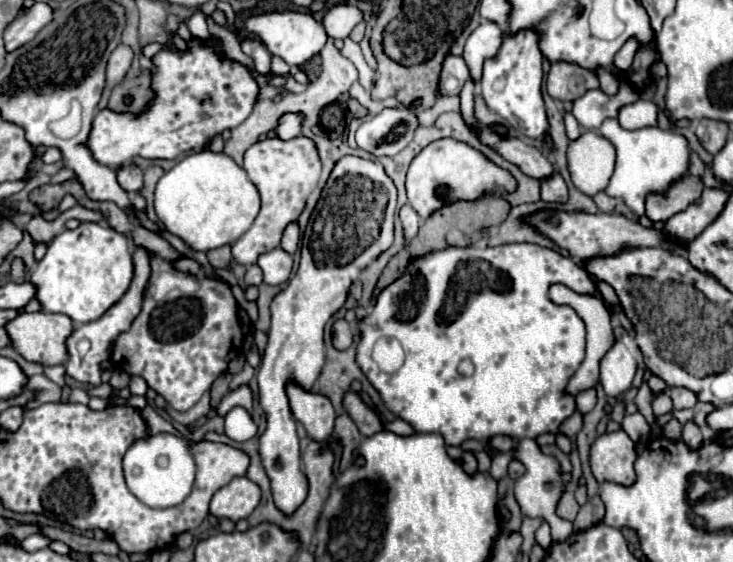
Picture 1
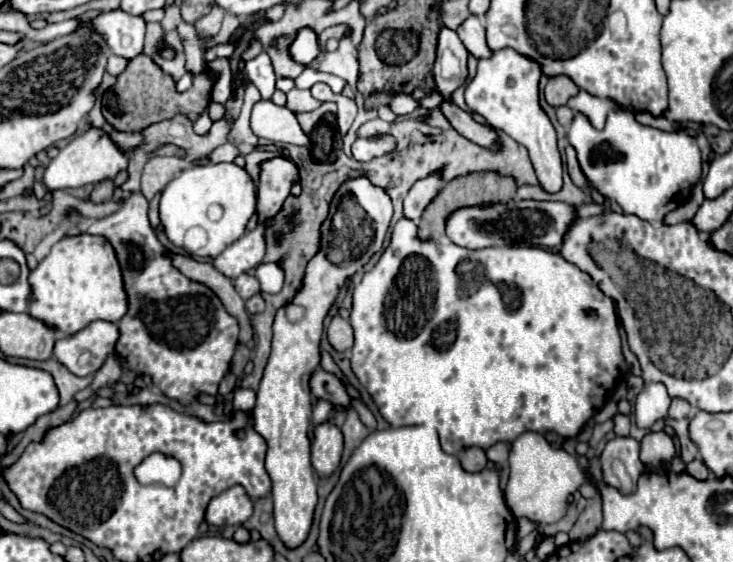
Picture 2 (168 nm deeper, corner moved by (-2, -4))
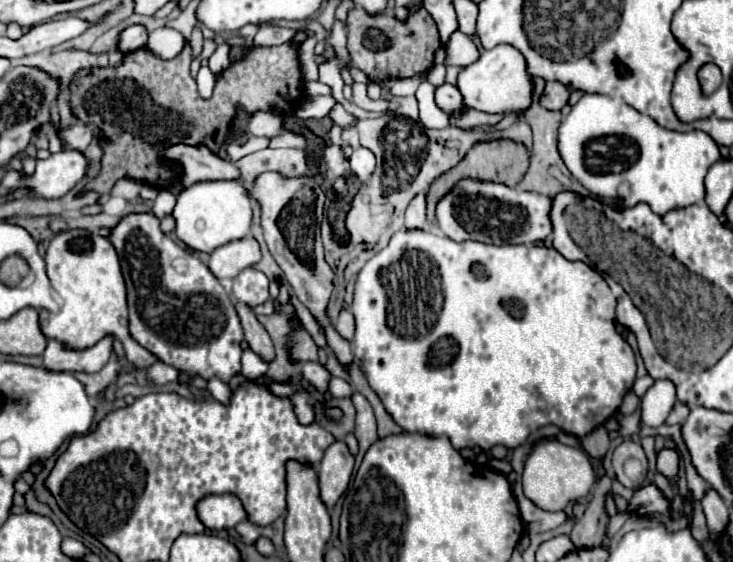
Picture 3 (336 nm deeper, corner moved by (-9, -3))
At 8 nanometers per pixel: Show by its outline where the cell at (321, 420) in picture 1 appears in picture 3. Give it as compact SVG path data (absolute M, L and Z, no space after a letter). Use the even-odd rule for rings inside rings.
M333 441L333 445L325 449L317 475L319 475L321 499L327 505L327 509L331 509L335 501L341 497L341 493L347 489L353 465L355 459L345 441Z

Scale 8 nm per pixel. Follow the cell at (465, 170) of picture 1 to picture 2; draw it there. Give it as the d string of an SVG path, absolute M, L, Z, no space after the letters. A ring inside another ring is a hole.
M430 174L428 178L418 180L418 182L410 188L408 196L404 198L404 216L406 216L408 220L412 220L412 222L418 222L420 216L422 216L422 212L424 212L424 208L426 208L426 206L430 204L430 200L438 194L440 186L442 186L440 174Z

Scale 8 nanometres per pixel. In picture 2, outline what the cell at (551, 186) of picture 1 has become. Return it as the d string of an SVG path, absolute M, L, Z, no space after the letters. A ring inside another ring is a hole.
M512 48L496 50L492 52L490 58L478 60L476 76L468 80L464 90L464 100L468 108L484 116L492 128L506 132L516 142L526 146L540 186L546 192L558 192L562 188L562 160L556 146L554 126L538 104L540 76L542 76L540 66L534 60L518 54Z

